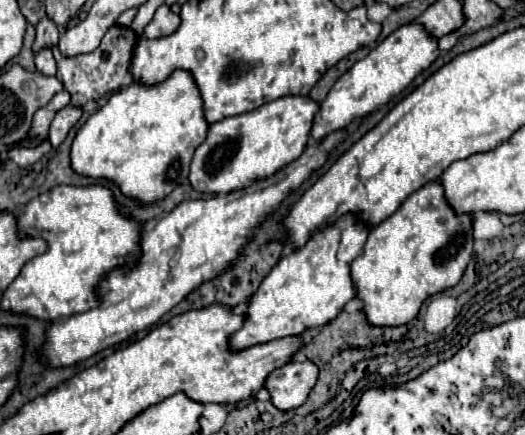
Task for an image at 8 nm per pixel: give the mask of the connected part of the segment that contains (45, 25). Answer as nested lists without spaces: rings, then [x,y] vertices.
[[[47,16],[37,24],[35,28],[35,42],[33,42],[33,52],[37,54],[39,50],[43,48],[49,48],[49,46],[57,46],[59,42],[59,30],[57,26],[53,24],[53,20],[49,20]]]

